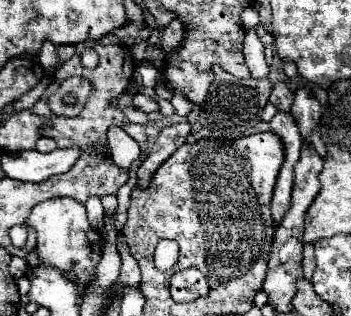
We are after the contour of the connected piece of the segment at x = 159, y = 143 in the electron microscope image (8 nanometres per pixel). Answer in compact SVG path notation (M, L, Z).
M188 122L166 126L158 134L158 138L154 140L154 146L152 146L148 158L138 168L138 176L150 178L154 174L154 170L158 170L158 166L162 162L166 162L166 158L170 158L170 154L174 154L174 150L178 150L178 146L186 144L188 134L190 134L190 124Z

